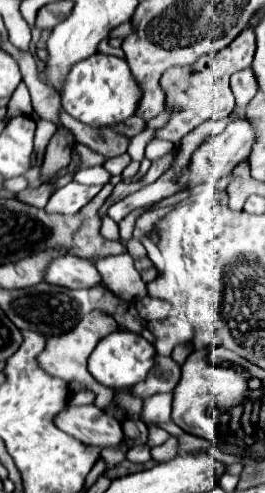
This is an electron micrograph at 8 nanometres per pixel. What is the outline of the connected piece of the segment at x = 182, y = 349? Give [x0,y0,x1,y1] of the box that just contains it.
[171,342,193,366]

